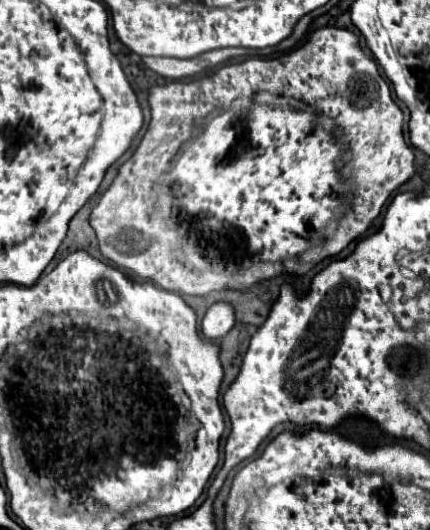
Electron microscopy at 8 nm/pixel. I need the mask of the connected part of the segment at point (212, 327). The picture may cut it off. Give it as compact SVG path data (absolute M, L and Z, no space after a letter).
M214 303L202 319L202 335L206 339L220 339L234 327L234 311L226 303Z

